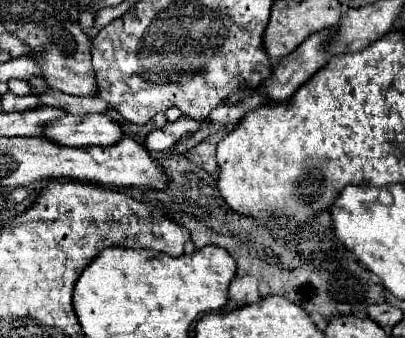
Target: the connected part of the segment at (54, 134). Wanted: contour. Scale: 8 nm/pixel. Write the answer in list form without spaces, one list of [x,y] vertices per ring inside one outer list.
[[[65,114],[47,126],[45,136],[59,146],[113,146],[123,140],[123,130],[105,114]]]

